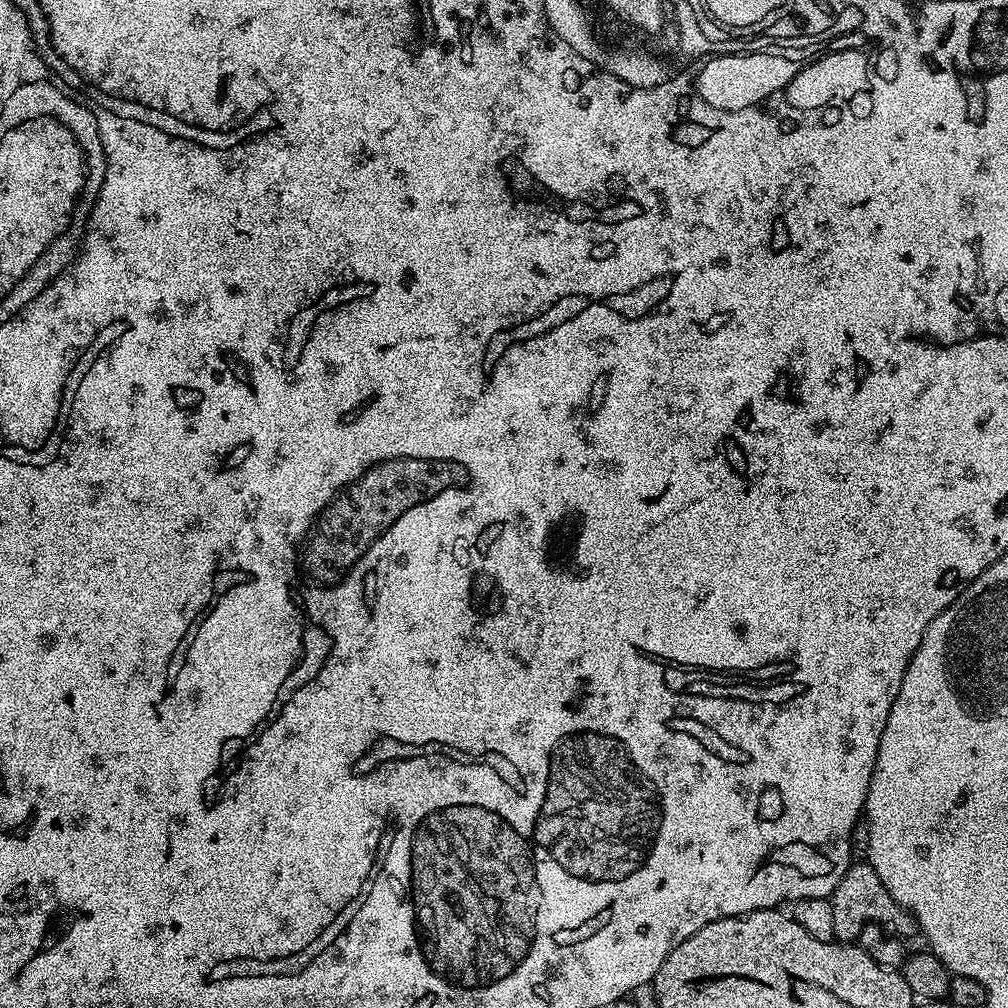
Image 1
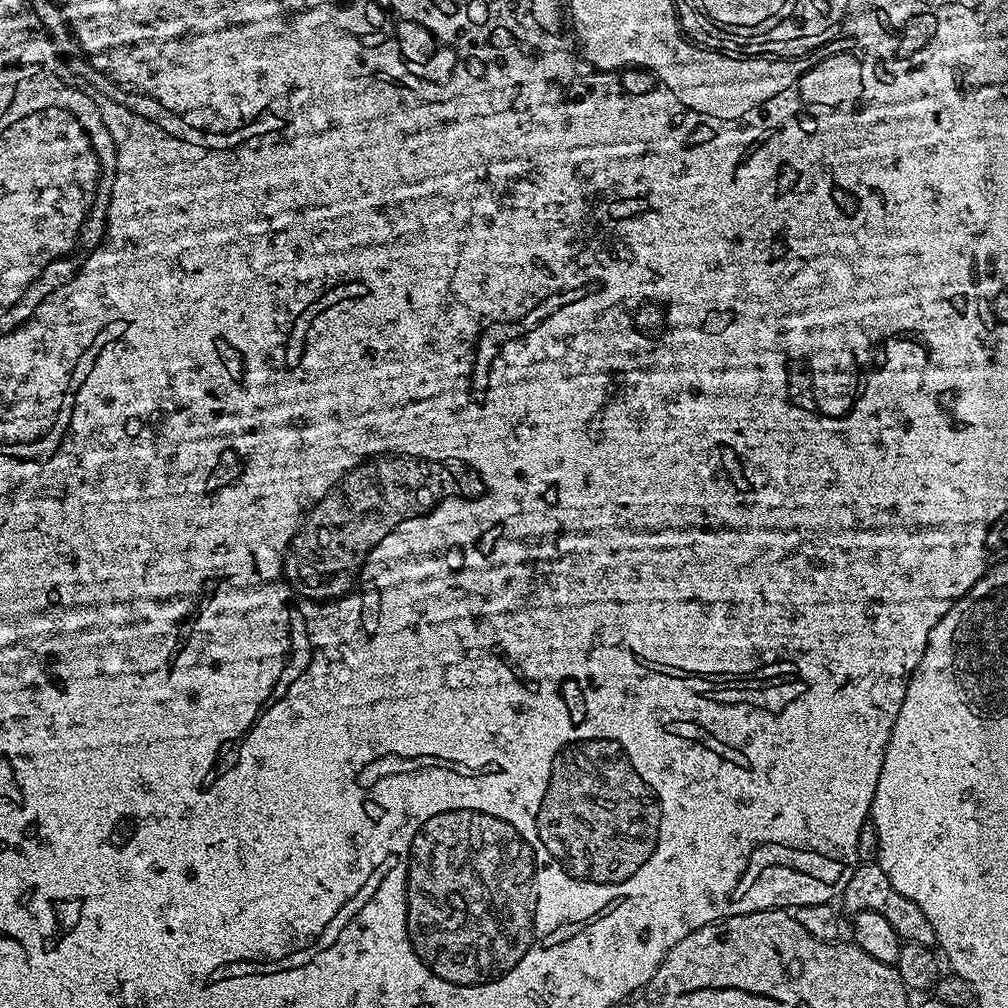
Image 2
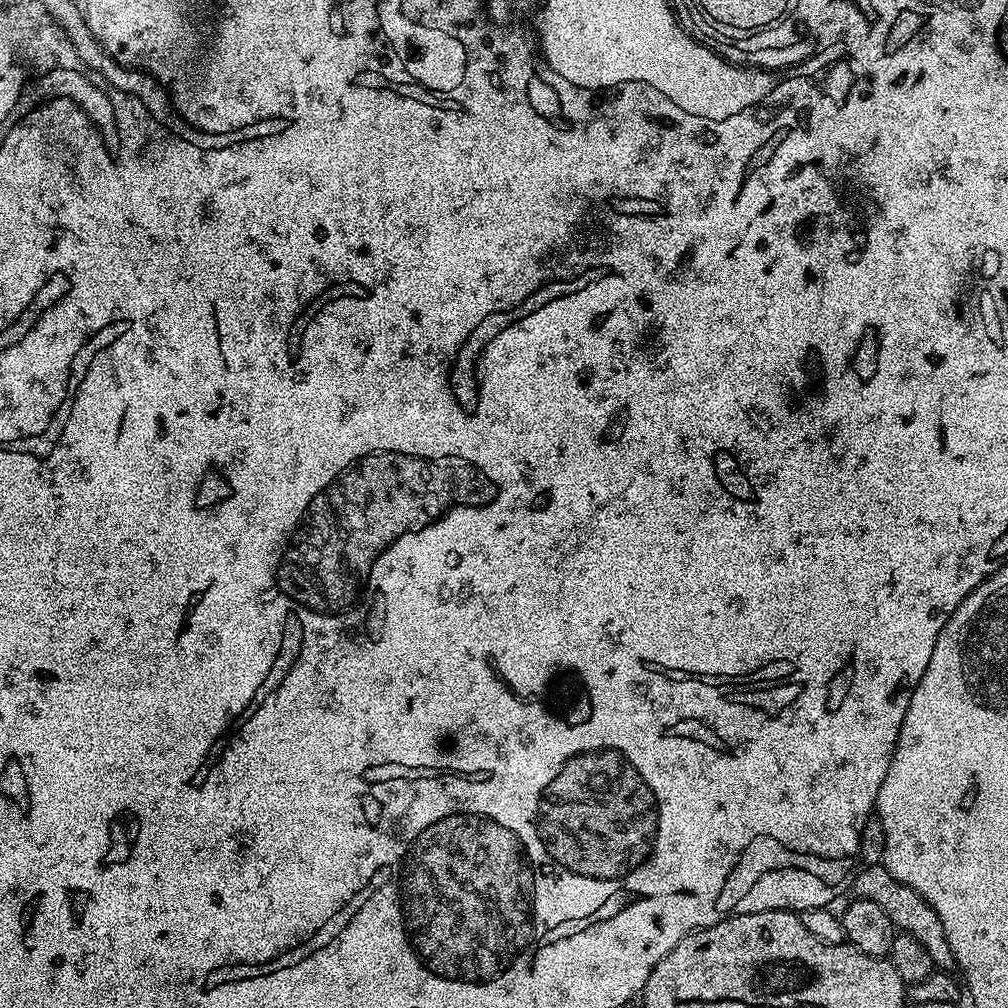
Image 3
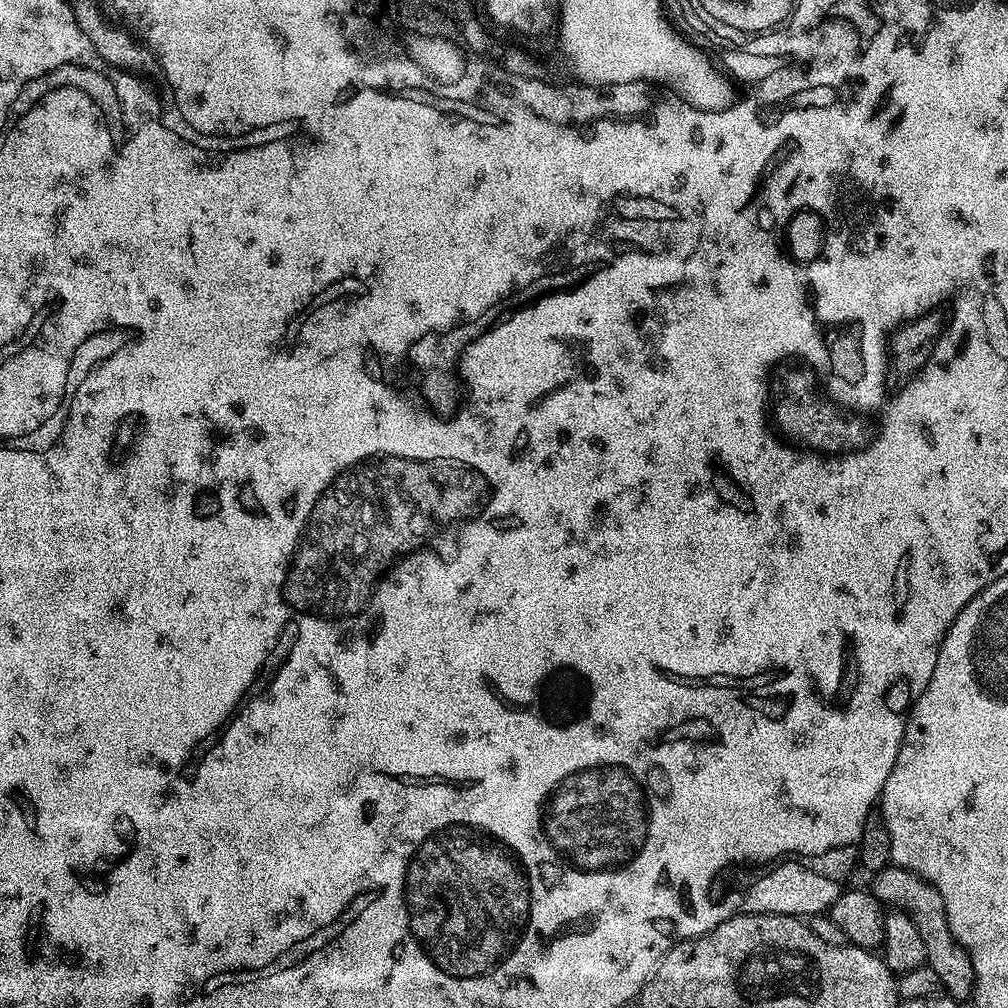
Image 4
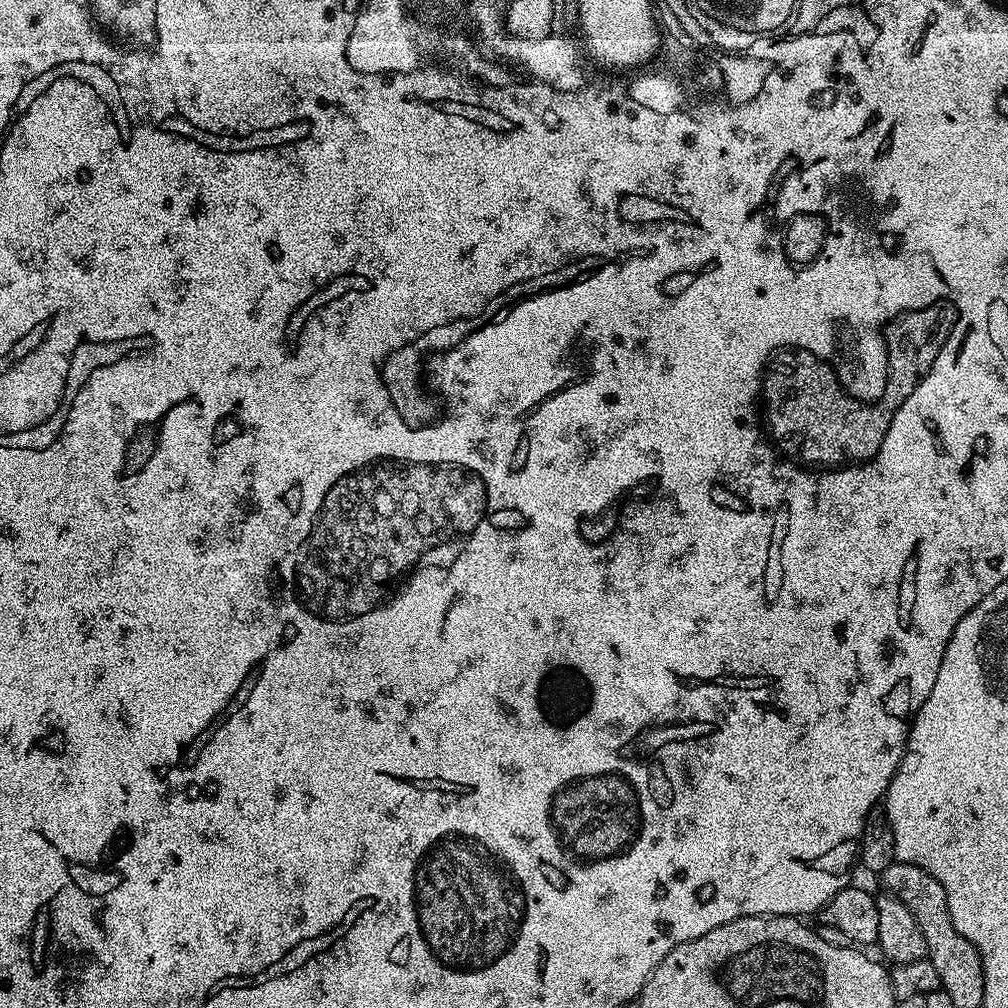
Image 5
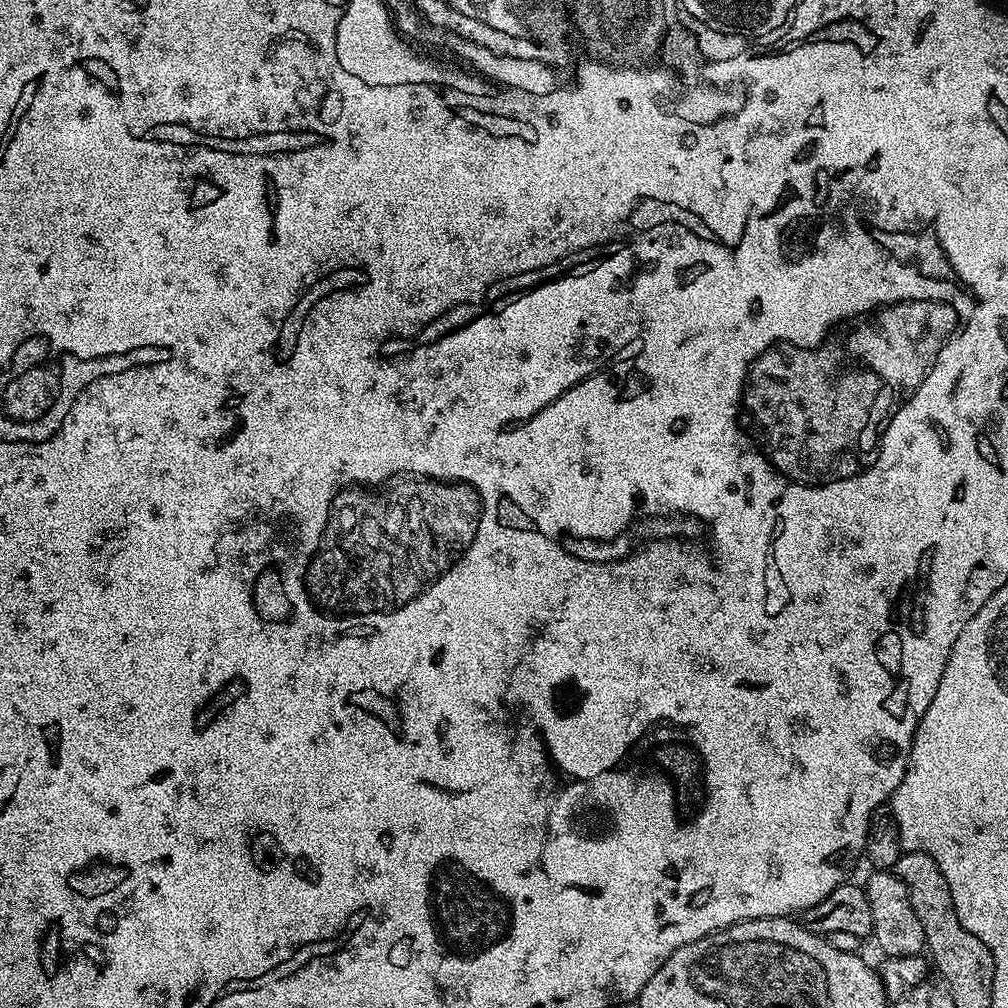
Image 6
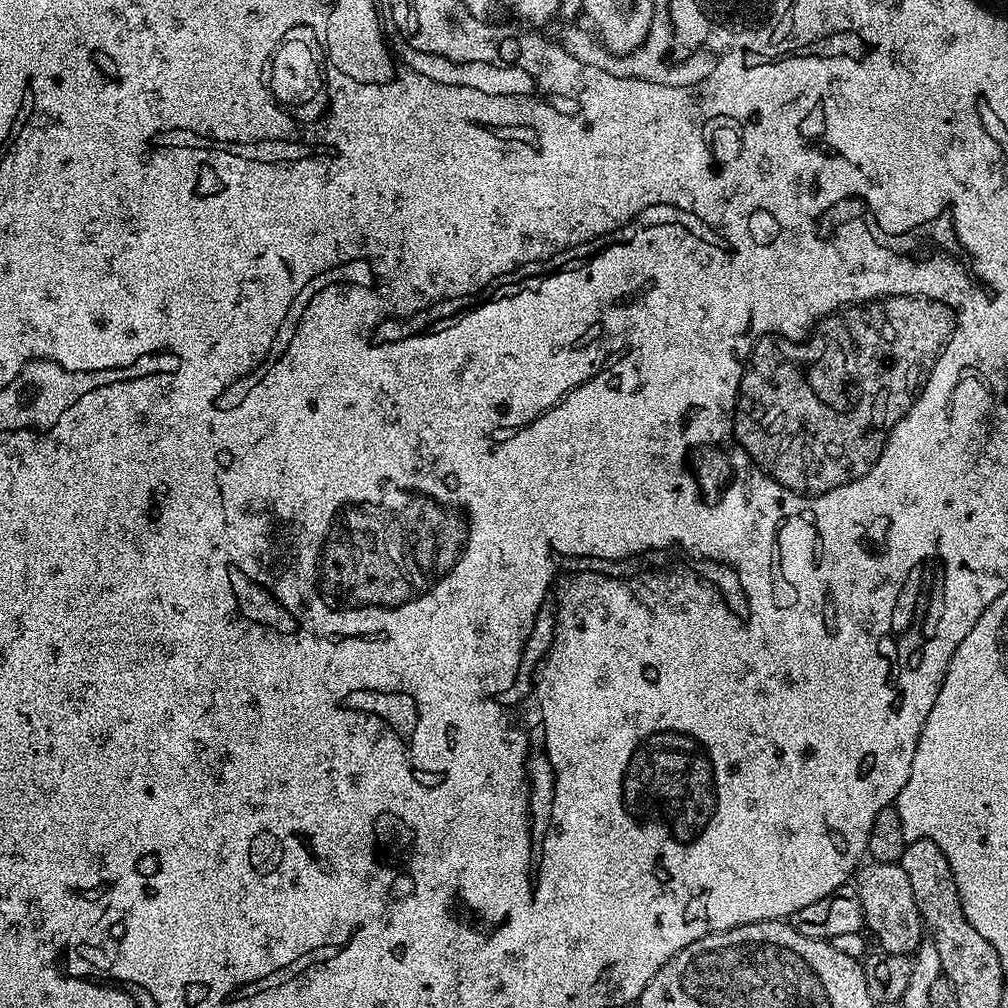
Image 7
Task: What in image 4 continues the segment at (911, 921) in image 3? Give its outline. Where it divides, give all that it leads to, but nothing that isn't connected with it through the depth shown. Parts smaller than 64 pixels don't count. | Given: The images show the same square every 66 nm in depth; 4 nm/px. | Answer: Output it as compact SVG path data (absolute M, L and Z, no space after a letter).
M882 868L871 879L870 891L879 898L880 903L889 909L903 912L912 919L914 926L918 926L926 942L927 967L932 968L934 974L938 974L941 989L955 1000L967 1001L976 985L974 966L970 962L967 950L958 943L950 930L942 894L938 894L938 890L934 890L934 886L930 886L921 876L907 872L905 868Z

